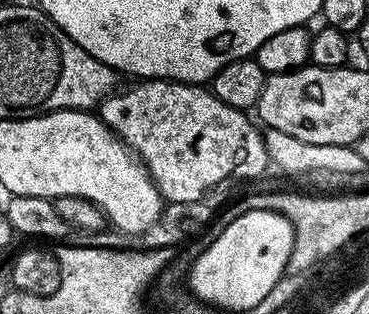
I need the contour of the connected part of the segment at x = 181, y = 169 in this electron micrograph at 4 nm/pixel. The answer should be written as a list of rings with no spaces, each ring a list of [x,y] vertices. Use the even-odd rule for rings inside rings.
[[[149,78],[146,80],[136,81],[136,86],[131,86],[128,90],[120,89],[118,92],[112,92],[99,103],[97,113],[99,118],[106,126],[109,127],[115,137],[131,151],[132,155],[141,163],[146,177],[155,181],[154,189],[168,203],[181,201],[204,201],[210,199],[210,194],[214,190],[219,190],[222,186],[227,186],[230,182],[243,182],[246,178],[259,178],[266,172],[267,166],[269,170],[269,159],[267,156],[267,145],[263,142],[264,131],[260,129],[254,121],[250,122],[248,115],[242,110],[233,108],[229,104],[225,104],[212,94],[210,89],[203,84],[192,84],[190,82],[172,82],[166,78]]]

